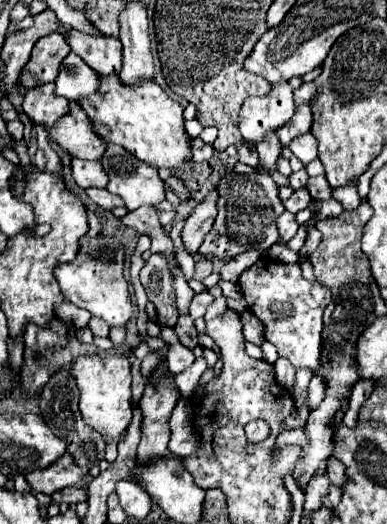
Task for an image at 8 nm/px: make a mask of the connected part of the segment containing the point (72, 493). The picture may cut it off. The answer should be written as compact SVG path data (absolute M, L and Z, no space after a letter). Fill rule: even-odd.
M77 485L77 487L69 487L69 489L63 489L63 491L53 493L51 499L53 499L59 507L65 507L65 505L75 505L75 503L79 503L79 501L85 501L85 499L87 499L87 493L85 493L85 489L81 491L79 485Z

